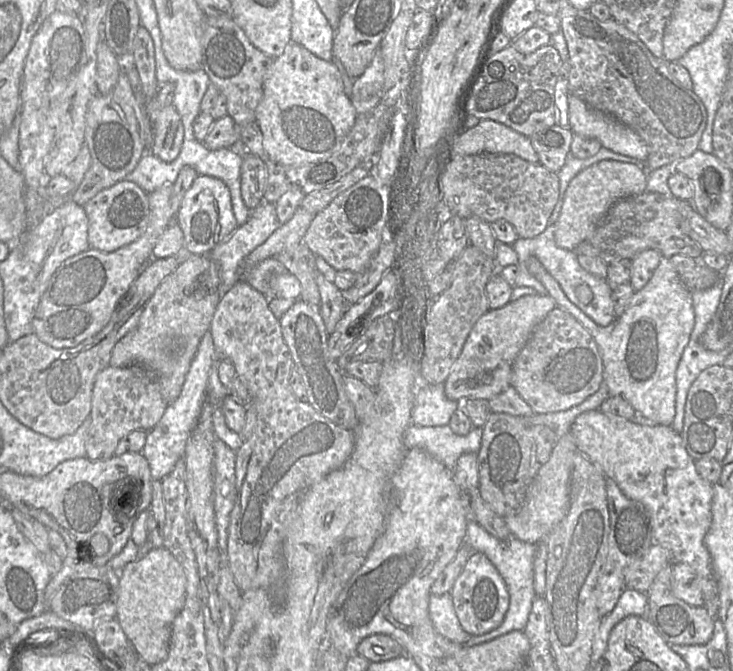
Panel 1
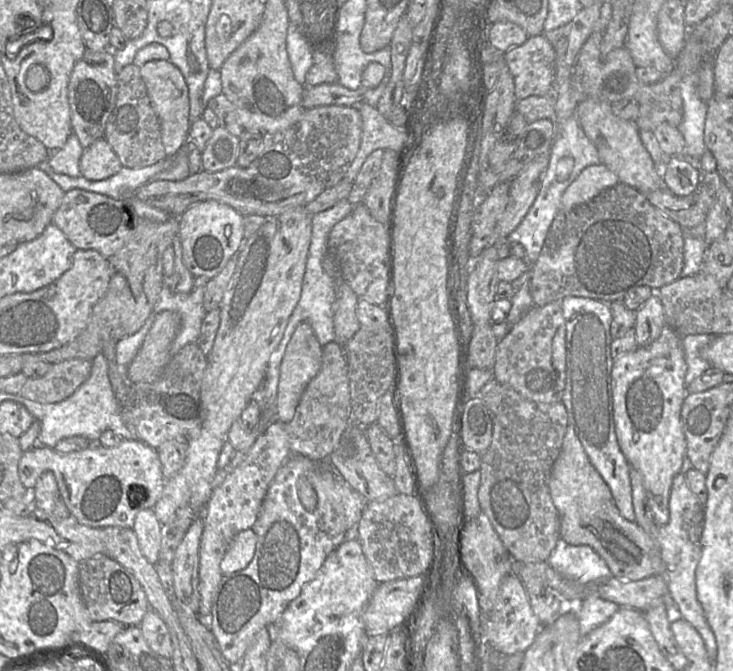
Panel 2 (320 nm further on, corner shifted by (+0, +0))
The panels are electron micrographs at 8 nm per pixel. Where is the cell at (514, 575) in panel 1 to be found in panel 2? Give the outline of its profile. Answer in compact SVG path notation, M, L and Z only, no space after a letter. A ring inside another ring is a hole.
M560 538L547 563L569 579L595 583L611 576L605 561L589 546L570 545Z

